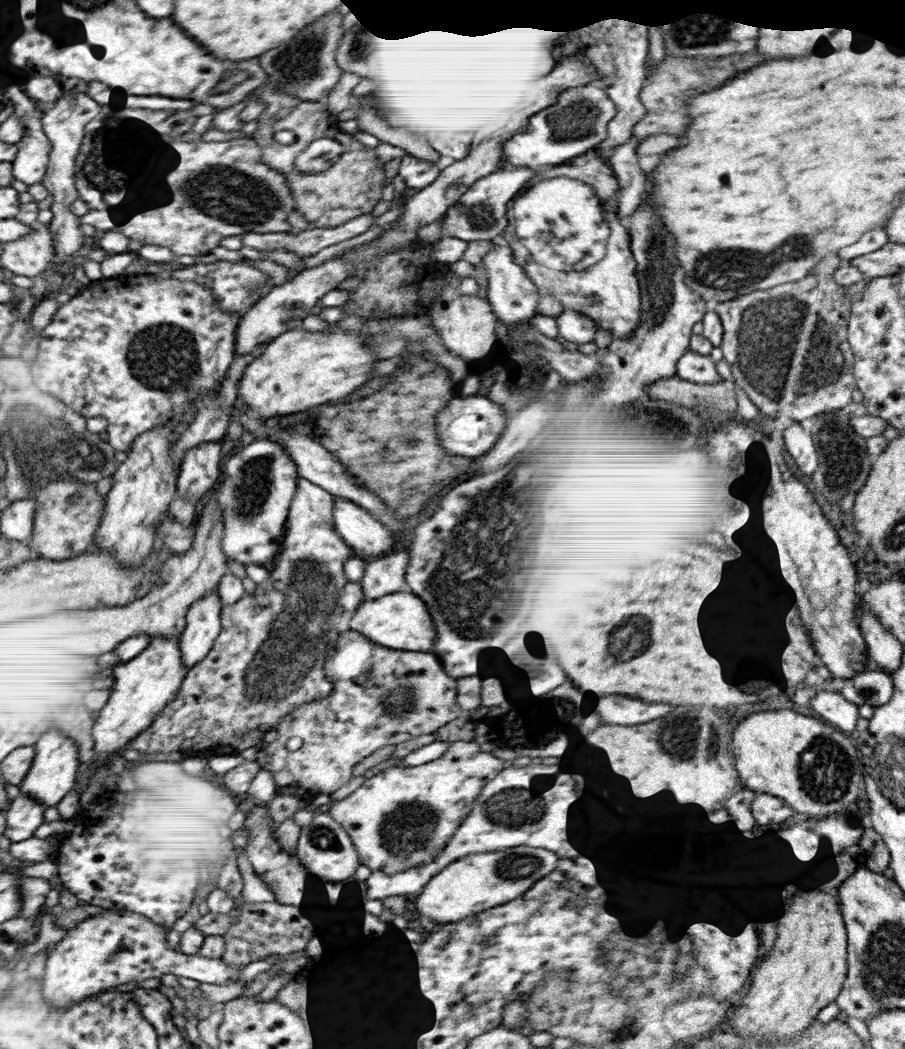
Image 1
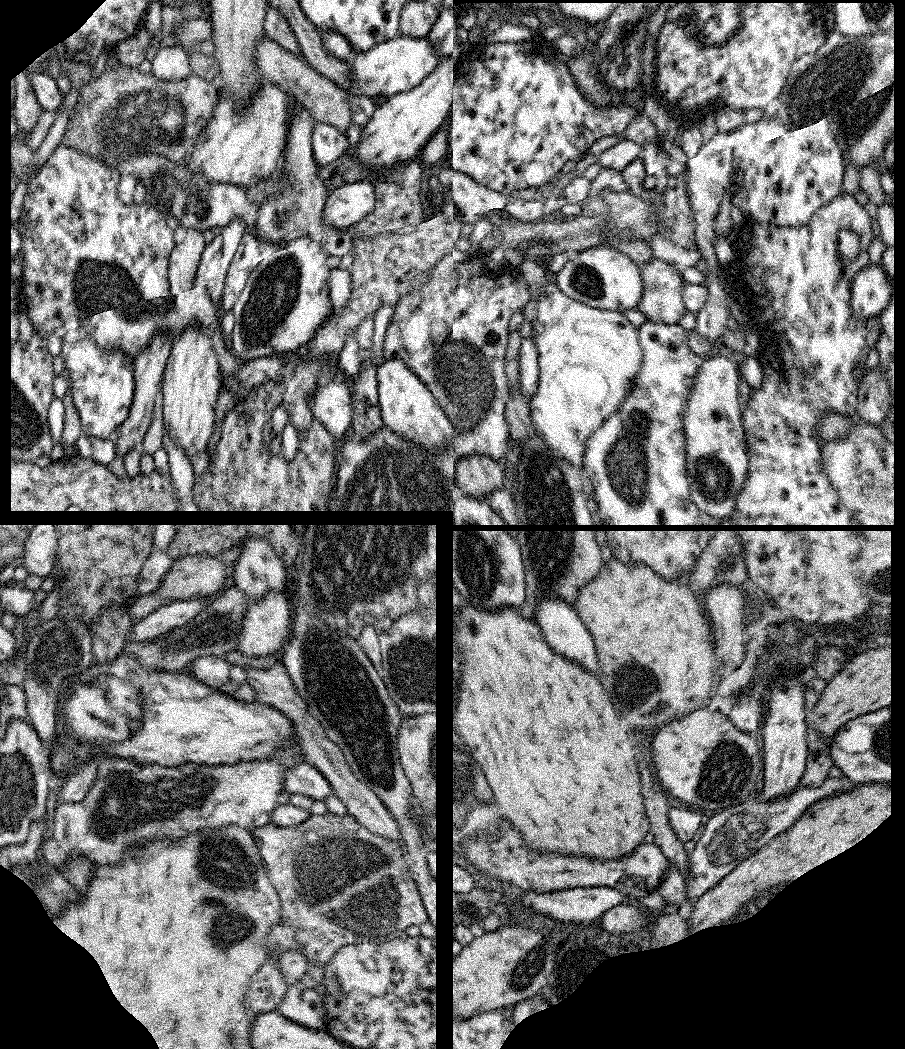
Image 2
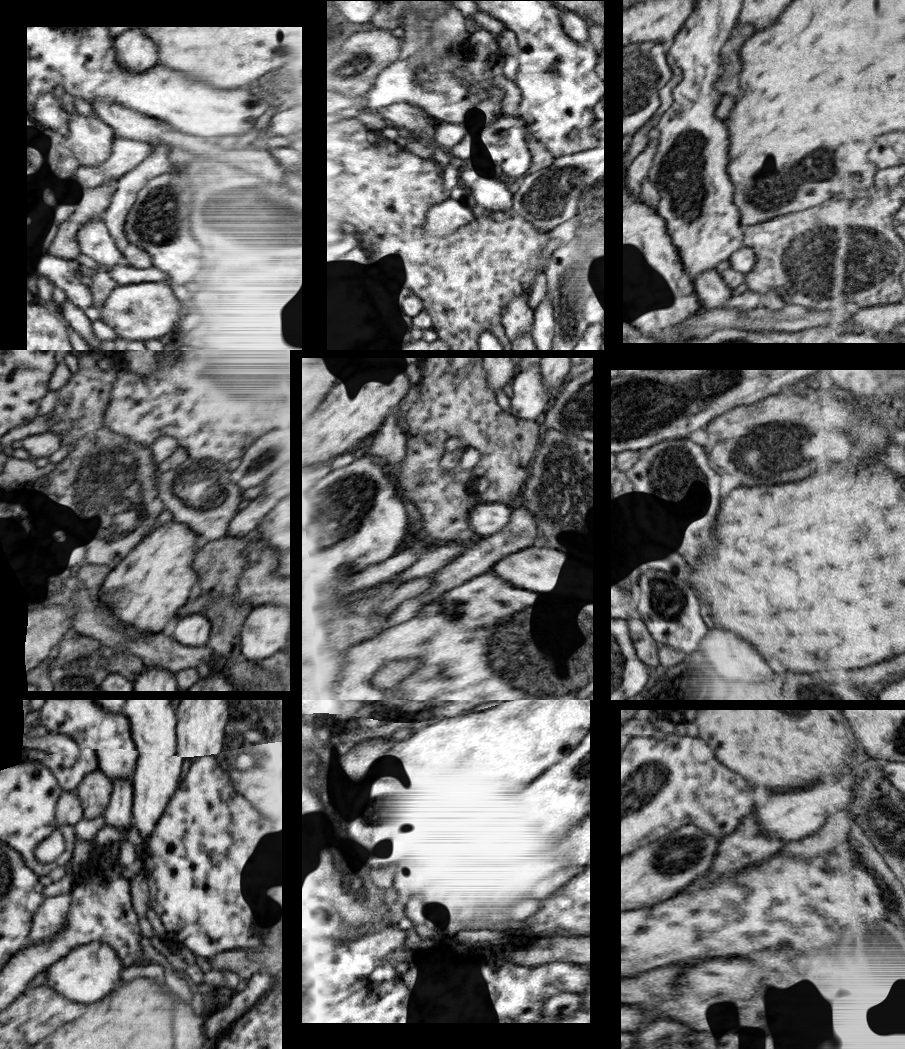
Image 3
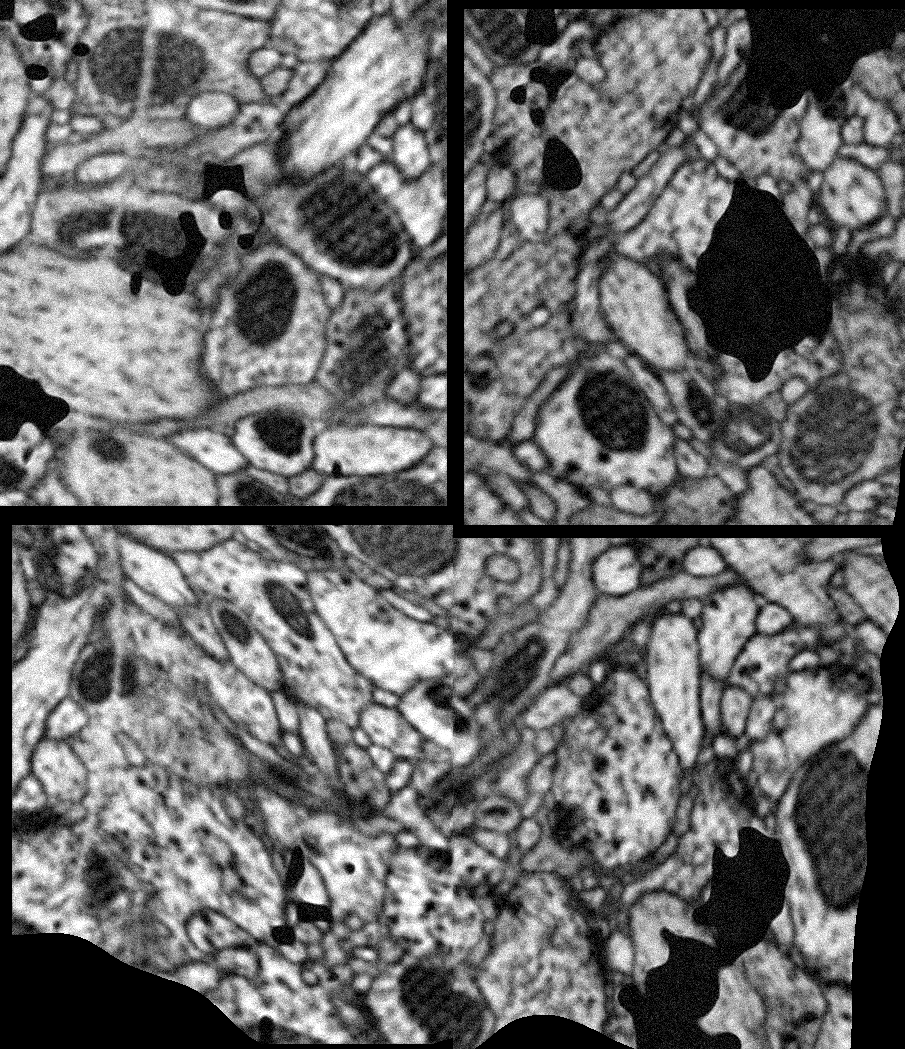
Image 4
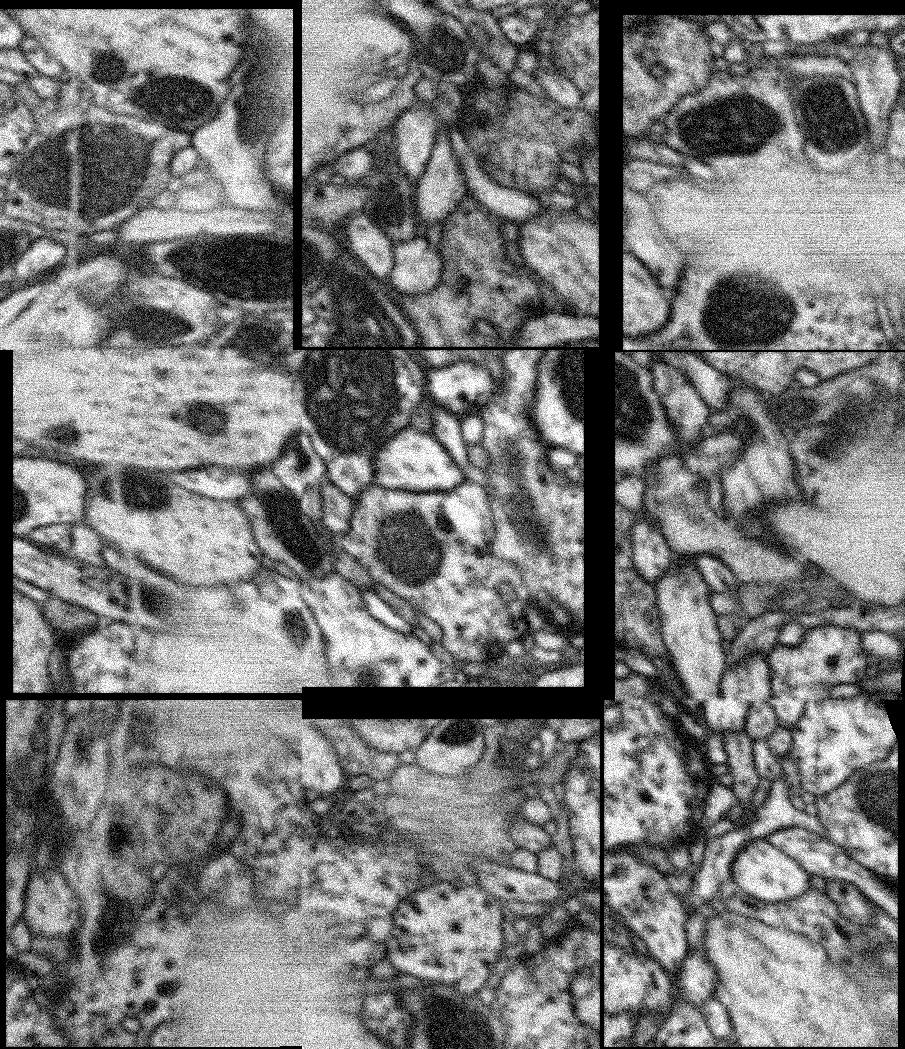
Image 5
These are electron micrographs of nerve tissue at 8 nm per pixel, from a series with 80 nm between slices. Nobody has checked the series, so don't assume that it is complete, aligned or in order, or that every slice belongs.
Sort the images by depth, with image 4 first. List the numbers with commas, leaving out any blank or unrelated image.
4, 3, 2, 5, 1

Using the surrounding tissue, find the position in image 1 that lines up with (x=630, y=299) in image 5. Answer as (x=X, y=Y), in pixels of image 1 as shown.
(x=264, y=385)

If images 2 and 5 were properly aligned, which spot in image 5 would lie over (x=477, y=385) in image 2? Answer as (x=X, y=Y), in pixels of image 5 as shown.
(x=397, y=567)

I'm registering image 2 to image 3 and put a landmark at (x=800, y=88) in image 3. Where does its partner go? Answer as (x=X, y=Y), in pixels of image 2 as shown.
(x=125, y=966)

